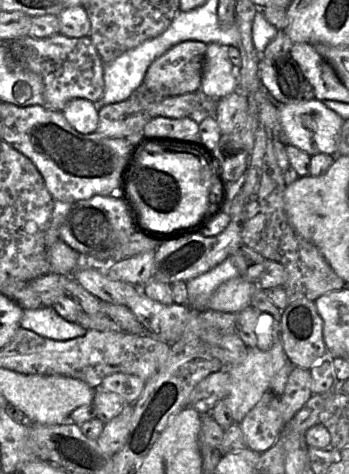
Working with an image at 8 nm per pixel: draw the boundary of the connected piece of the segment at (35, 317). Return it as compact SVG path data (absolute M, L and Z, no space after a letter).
M43 306L36 310L23 309L20 326L57 341L74 339L87 332L87 329L77 323L63 319L51 306Z

